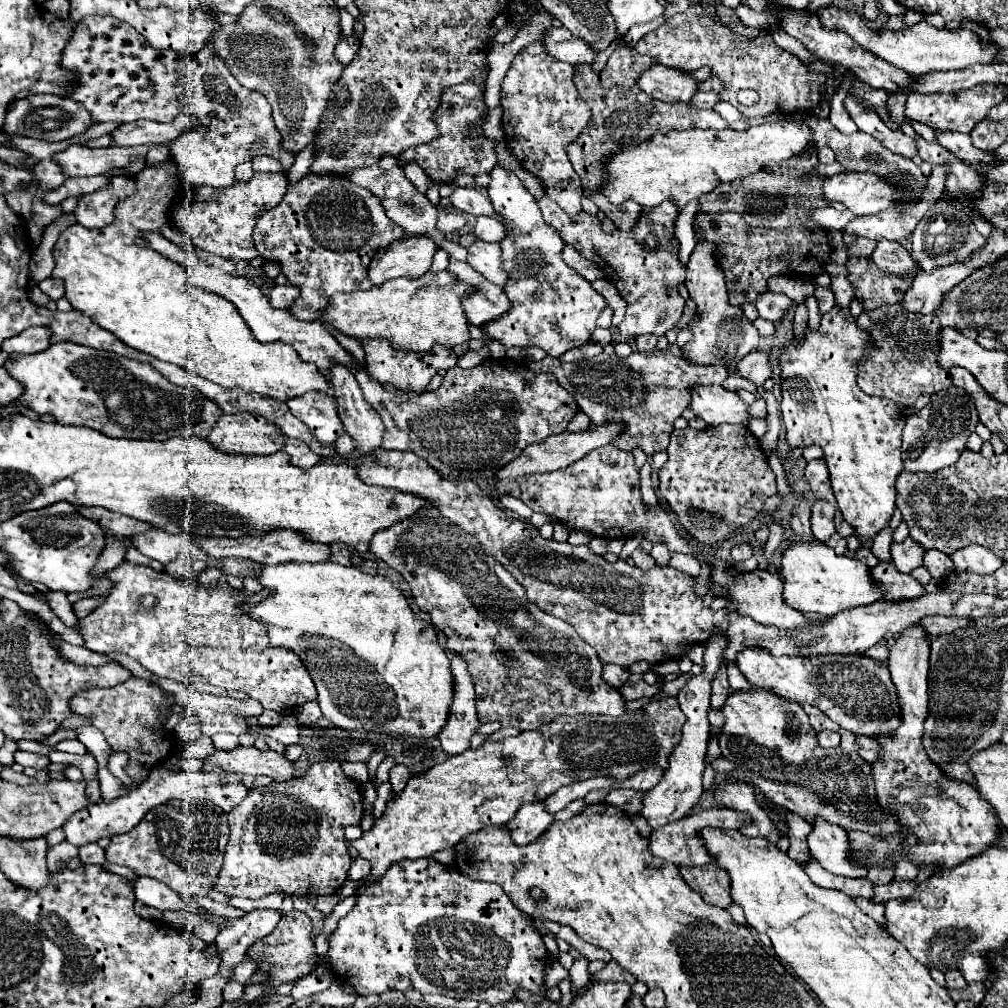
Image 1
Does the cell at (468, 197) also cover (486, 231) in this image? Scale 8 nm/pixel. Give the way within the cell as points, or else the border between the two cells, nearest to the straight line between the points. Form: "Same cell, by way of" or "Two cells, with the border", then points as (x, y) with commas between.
Two cells, with the border (474, 219), (482, 215), (490, 218), (495, 218), (495, 221), (500, 221), (503, 225), (505, 225)

